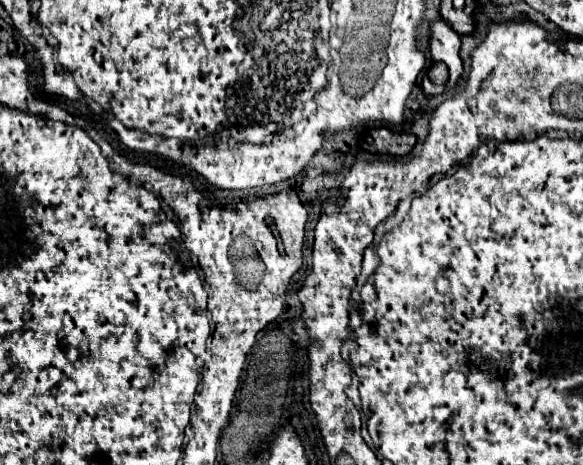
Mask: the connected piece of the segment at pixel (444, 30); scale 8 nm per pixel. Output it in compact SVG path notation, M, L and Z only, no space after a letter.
M446 21L430 23L430 33L430 57L432 61L444 61L448 65L448 87L454 87L462 75L462 59L458 55L460 35Z

